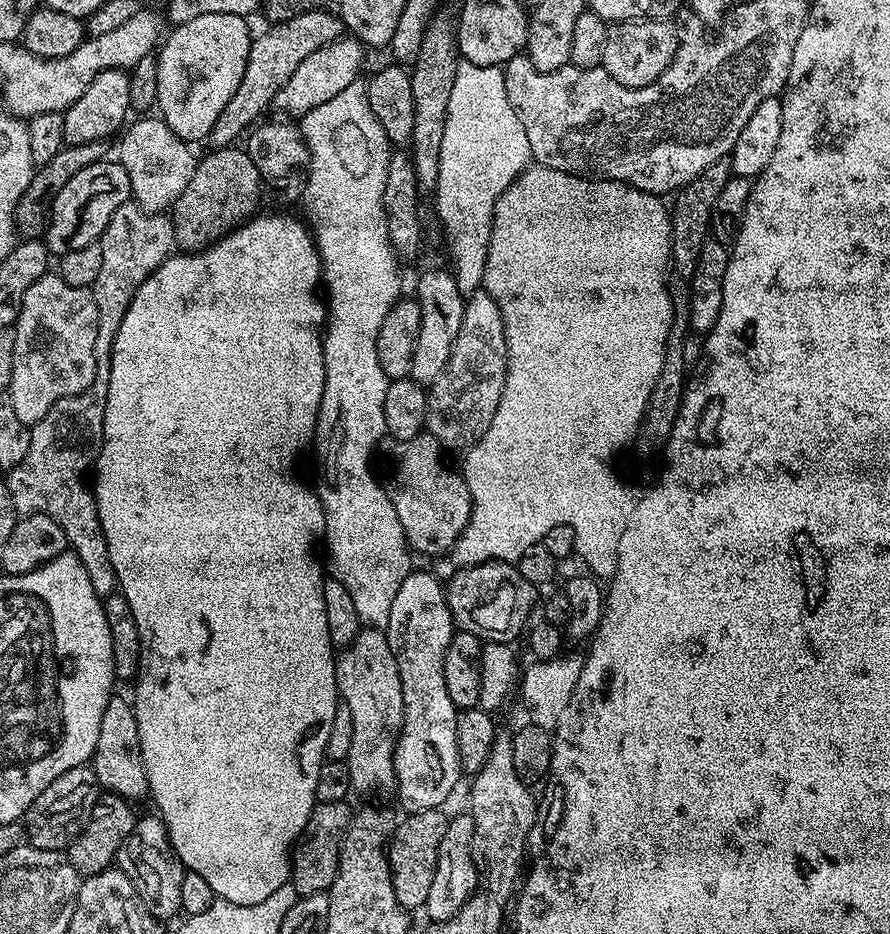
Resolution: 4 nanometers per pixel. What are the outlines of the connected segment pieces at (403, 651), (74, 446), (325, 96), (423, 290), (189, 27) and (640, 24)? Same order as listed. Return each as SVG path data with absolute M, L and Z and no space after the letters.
M409 571L408 577L398 586L398 594L391 603L390 616L386 627L386 644L398 662L398 674L402 678L402 698L404 699L404 725L396 743L394 770L396 771L396 792L402 803L412 812L426 812L441 807L440 803L456 788L462 777L460 747L456 737L456 717L458 710L446 694L444 659L454 635L454 625L446 588L431 571Z
M135 202L118 206L114 210L114 218L110 218L110 226L101 234L99 241L102 246L102 270L98 270L98 278L90 289L94 302L98 306L98 338L96 339L96 381L85 392L77 396L67 396L52 407L37 424L31 425L26 439L28 449L20 462L7 469L6 483L8 493L14 506L21 513L45 512L53 516L62 526L71 551L86 566L86 574L90 574L90 582L96 593L101 596L113 595L117 587L114 566L110 562L110 550L106 546L106 538L100 533L100 519L96 509L96 497L93 489L84 481L83 472L93 467L96 455L100 452L100 444L104 440L104 415L106 414L106 398L108 397L108 379L110 378L110 362L112 361L112 343L116 337L118 326L122 326L122 318L126 318L126 310L134 298L136 288L146 282L151 272L156 272L162 262L173 255L175 230L167 215L158 212L147 212Z
M341 38L314 50L314 54L298 62L298 70L294 70L294 74L290 74L288 81L280 87L274 101L275 107L289 112L284 113L289 117L300 118L330 102L334 94L342 94L346 86L357 83L359 76L356 75L364 64L364 52L366 53L365 45L355 38Z
M446 267L426 269L416 280L414 299L420 303L422 326L418 330L418 342L414 346L410 376L416 383L430 386L438 378L438 374L446 370L446 362L450 362L450 350L458 338L458 330L462 330L466 298L458 290L456 277Z
M202 14L190 22L175 25L169 36L167 33L156 56L156 108L165 121L192 120L196 116L196 104L206 103L208 96L229 95L230 82L239 80L246 70L248 51L254 39L253 33L248 33L248 24L245 17L234 14Z
M666 18L619 21L608 26L601 67L620 85L641 88L650 85L672 64L679 44L679 29Z

